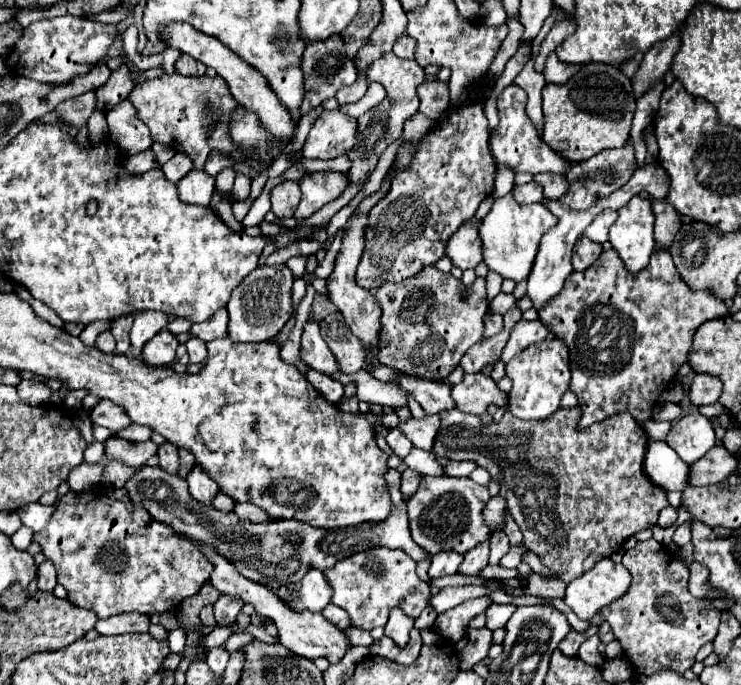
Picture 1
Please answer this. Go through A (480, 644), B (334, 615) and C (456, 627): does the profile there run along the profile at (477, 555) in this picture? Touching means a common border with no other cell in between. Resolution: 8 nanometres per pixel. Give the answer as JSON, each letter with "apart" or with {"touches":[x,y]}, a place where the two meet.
{"A":"apart","B":"apart","C":"apart"}

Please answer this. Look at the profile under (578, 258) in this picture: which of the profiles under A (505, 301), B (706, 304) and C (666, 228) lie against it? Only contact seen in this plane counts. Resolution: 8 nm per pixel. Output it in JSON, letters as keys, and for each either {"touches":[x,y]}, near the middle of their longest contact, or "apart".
{"A":"apart","B":{"touches":[591,264]},"C":"apart"}

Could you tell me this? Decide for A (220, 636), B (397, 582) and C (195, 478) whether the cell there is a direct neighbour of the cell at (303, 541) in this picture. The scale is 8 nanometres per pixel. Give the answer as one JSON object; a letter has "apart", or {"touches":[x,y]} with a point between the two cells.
{"A":"apart","B":{"touches":[371,549]},"C":{"touches":[192,496]}}

